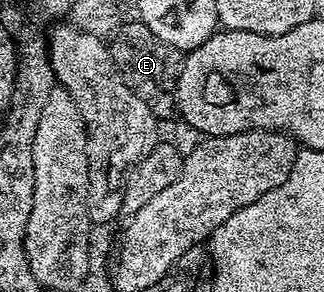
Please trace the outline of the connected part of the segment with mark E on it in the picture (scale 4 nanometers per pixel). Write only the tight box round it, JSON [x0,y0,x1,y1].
[110,21,181,120]

